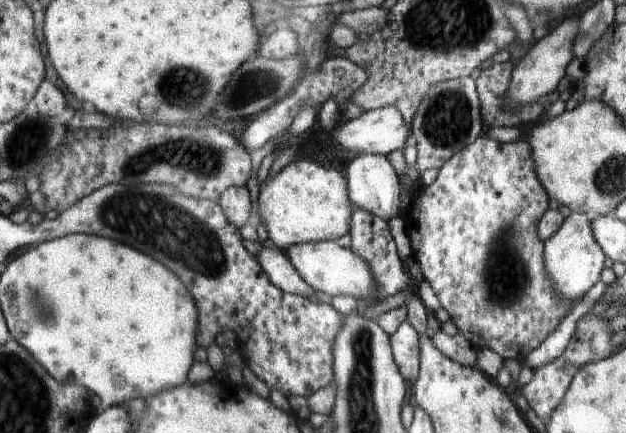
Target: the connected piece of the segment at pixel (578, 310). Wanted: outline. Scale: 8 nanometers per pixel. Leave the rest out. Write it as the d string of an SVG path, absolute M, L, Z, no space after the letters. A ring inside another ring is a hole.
M601 280L596 283L581 301L577 302L569 314L561 321L541 345L529 352L523 361L531 369L544 367L554 361L565 351L569 341L575 333L577 323L581 317L589 313L605 292L606 284Z

